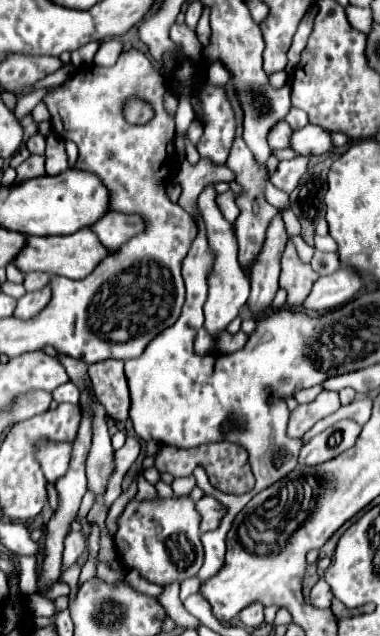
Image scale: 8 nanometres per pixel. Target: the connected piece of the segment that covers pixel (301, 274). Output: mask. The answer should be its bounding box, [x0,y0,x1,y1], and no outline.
[280,242,318,308]

